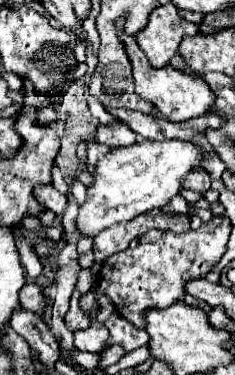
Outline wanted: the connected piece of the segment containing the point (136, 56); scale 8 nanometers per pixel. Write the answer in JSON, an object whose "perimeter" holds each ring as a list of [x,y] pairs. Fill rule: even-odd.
{"perimeter":[[[118,18],[116,30],[118,30],[118,36],[132,62],[132,74],[134,74],[134,84],[136,84],[138,96],[152,102],[164,114],[164,118],[168,118],[170,122],[184,122],[184,120],[202,116],[206,110],[210,110],[214,106],[214,94],[210,92],[206,82],[202,82],[202,78],[198,78],[194,74],[184,74],[184,72],[172,68],[170,64],[166,68],[152,68],[146,54],[142,54],[136,38],[124,32],[124,24],[126,24],[126,18]]]}

